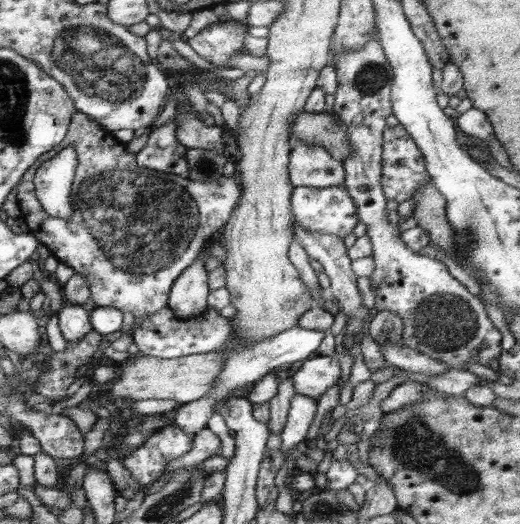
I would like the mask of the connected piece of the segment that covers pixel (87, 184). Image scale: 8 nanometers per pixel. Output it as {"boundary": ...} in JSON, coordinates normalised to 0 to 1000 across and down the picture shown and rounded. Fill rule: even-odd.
{"boundary":[[[144,214],[138,221],[138,237],[133,246],[131,263],[127,263],[125,273],[117,275],[112,282],[100,288],[87,290],[83,303],[73,303],[54,326],[48,328],[44,340],[38,344],[35,353],[35,365],[31,366],[33,389],[40,401],[38,414],[46,418],[46,424],[56,431],[50,443],[62,447],[62,450],[71,452],[77,464],[94,477],[94,481],[108,489],[113,500],[121,500],[131,508],[137,508],[144,521],[158,523],[169,538],[171,552],[175,557],[175,584],[204,584],[219,586],[237,597],[248,595],[260,603],[262,611],[275,615],[283,611],[290,599],[298,599],[310,592],[310,588],[319,588],[323,582],[323,557],[333,550],[333,544],[342,534],[342,529],[350,527],[350,521],[358,517],[369,500],[383,492],[385,477],[396,469],[396,462],[404,458],[408,447],[415,447],[431,427],[440,424],[444,418],[446,405],[458,395],[460,382],[465,380],[467,355],[463,347],[467,344],[452,332],[438,338],[433,334],[423,336],[415,344],[402,344],[400,347],[385,344],[362,344],[356,336],[346,336],[340,332],[304,328],[288,321],[277,321],[263,313],[263,303],[258,292],[246,292],[244,275],[238,271],[229,271],[221,260],[208,248],[198,246],[187,237],[187,231],[173,229],[171,221],[165,221],[158,214]],[[123,281],[137,281],[146,288],[150,313],[144,324],[144,340],[138,349],[138,368],[137,378],[144,405],[131,416],[112,416],[96,412],[77,389],[67,368],[67,355],[63,349],[63,340],[73,319],[83,311],[83,305],[96,305],[106,294],[112,294]]]}

